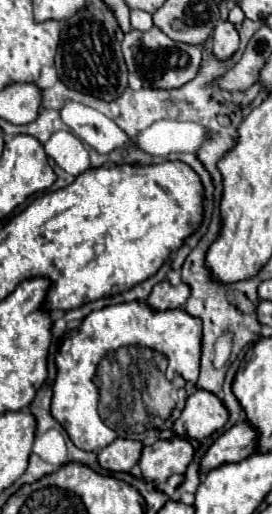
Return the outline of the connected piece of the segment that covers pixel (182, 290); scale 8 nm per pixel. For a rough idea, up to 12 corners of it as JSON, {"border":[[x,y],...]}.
{"border":[[161,281],[147,297],[153,311],[181,309],[189,297],[185,283]]}

